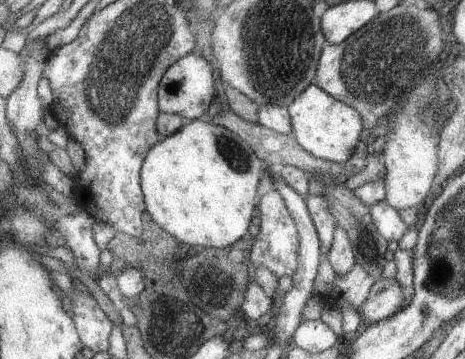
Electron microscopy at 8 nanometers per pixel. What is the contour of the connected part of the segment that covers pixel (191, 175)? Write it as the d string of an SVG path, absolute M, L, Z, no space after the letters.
M207 118L193 120L173 136L153 146L149 150L149 156L145 158L141 176L143 176L147 214L151 214L161 228L173 234L177 242L183 242L189 246L203 246L205 250L229 248L245 240L245 236L253 226L253 218L259 206L257 192L263 180L263 168L265 168L265 162L261 160L261 156L257 156L251 144L243 140L239 134L231 132L225 126L213 124Z

